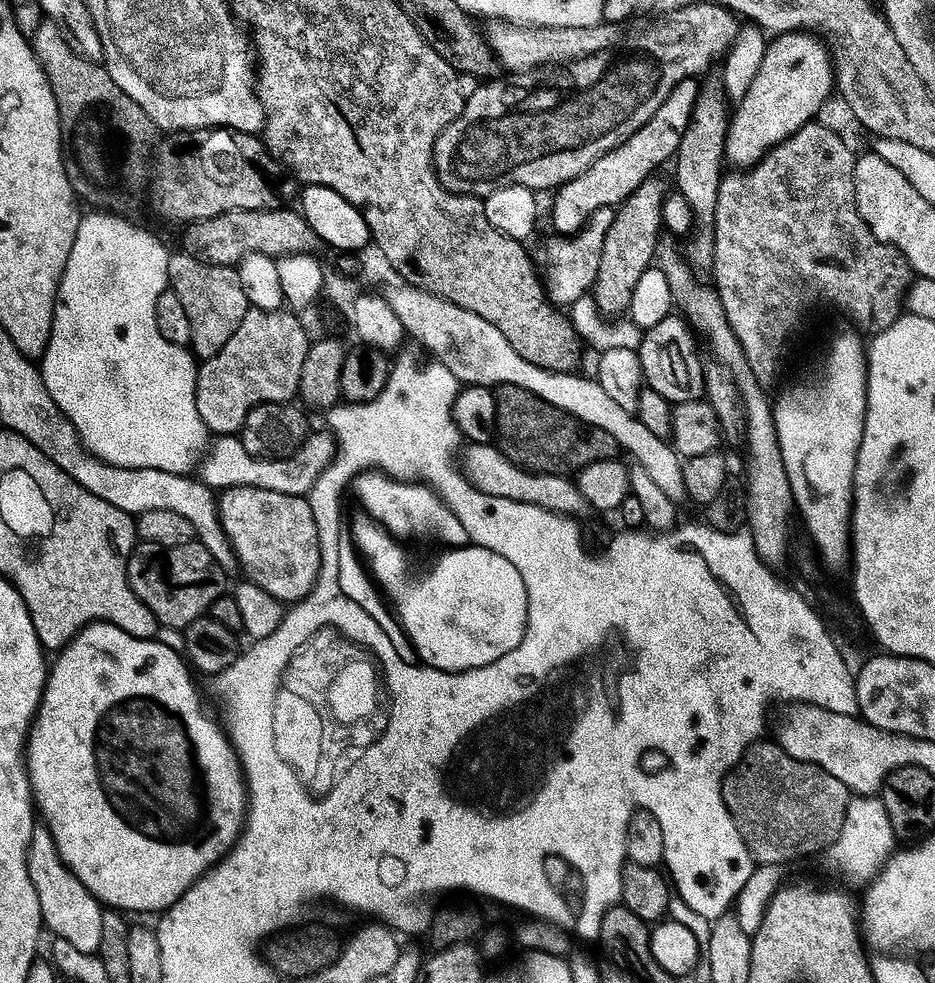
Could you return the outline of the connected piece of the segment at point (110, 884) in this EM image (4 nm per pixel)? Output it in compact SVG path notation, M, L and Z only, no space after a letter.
M87 624L67 646L59 649L57 656L60 657L53 664L51 661L46 672L44 692L40 696L40 706L36 709L26 741L26 767L28 780L32 783L32 798L39 819L40 816L44 819L41 820L43 827L52 836L62 862L101 905L125 914L163 913L189 886L228 854L246 823L248 786L244 783L240 755L232 747L217 717L215 720L206 709L200 708L200 696L192 685L193 673L185 657L177 652L170 645L163 644L160 638L143 640L126 634L126 630L113 624Z

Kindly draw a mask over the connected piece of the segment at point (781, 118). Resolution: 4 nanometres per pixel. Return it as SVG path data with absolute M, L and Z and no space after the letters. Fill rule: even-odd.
M785 30L767 41L762 62L754 76L753 84L741 100L735 101L728 121L724 155L729 165L744 170L760 161L778 142L809 123L824 104L824 99L834 92L834 60L828 57L828 48L820 44L819 35L808 30Z

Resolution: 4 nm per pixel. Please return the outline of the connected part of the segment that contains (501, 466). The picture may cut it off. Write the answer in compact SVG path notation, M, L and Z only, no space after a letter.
M495 443L468 444L463 449L462 471L473 486L491 496L510 498L514 502L526 502L530 506L542 506L551 512L561 512L563 516L572 516L586 508L584 495L580 493L575 479L545 472L527 472L503 456Z

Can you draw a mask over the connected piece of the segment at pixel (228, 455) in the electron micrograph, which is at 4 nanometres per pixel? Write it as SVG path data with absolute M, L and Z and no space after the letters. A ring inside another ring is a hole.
M328 430L325 432L313 431L299 449L290 453L289 456L271 458L246 454L246 446L242 446L242 442L235 435L216 436L211 441L210 451L207 453L208 460L199 461L198 476L213 490L254 486L262 490L275 490L278 494L307 497L328 464L332 463L337 449L337 441L334 439L333 433Z

